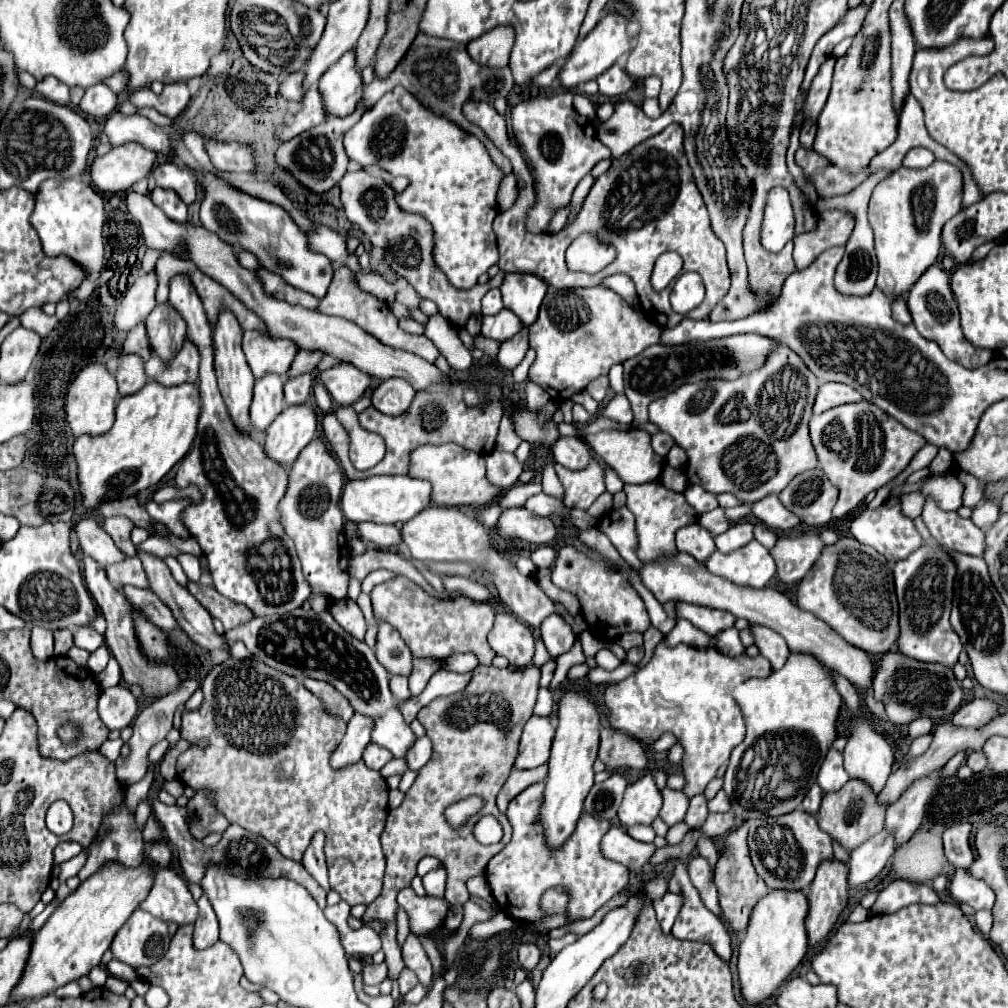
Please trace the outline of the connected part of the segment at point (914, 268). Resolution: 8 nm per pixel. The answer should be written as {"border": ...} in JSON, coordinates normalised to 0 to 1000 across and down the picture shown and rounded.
{"border":[[[927,159],[921,167],[899,167],[893,165],[891,171],[887,171],[883,177],[875,179],[863,198],[861,216],[863,224],[867,228],[869,238],[869,254],[873,262],[871,272],[871,286],[885,298],[887,294],[895,294],[903,288],[903,284],[915,274],[915,270],[929,260],[933,250],[933,230],[937,222],[948,214],[954,208],[954,171],[950,165],[938,161],[938,159]]]}

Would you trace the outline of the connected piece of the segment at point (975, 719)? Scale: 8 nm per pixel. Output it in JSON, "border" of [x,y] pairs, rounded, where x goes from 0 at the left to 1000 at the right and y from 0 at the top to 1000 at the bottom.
{"border":[[[968,692],[960,698],[956,698],[948,710],[944,710],[942,716],[950,720],[964,720],[964,722],[974,722],[982,714],[992,710],[992,700],[980,692]]]}

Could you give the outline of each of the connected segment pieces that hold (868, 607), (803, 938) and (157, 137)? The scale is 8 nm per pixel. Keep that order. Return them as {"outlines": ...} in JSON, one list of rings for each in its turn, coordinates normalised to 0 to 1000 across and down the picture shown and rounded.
{"outlines":[[[[833,534],[829,540],[821,542],[812,560],[808,560],[792,579],[790,591],[790,599],[796,601],[796,605],[806,607],[841,639],[861,649],[877,649],[885,645],[891,635],[891,595],[885,562],[873,548],[851,540],[847,534]]],[[[764,883],[744,907],[744,917],[734,935],[732,946],[732,966],[736,988],[744,996],[752,996],[760,992],[794,956],[798,946],[802,944],[802,887],[798,883]]],[[[111,111],[105,119],[103,133],[107,135],[111,145],[119,145],[125,141],[139,141],[149,149],[155,149],[157,153],[169,153],[169,139],[167,133],[151,123],[145,115],[133,113],[133,115],[123,115],[121,111]]]]}

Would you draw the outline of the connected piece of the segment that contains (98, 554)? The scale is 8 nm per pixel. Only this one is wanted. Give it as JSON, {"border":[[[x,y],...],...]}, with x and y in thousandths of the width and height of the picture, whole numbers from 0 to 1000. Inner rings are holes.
{"border":[[[89,512],[75,518],[73,530],[79,538],[79,544],[87,552],[93,552],[93,556],[97,556],[101,562],[113,560],[123,554],[123,550],[115,544],[113,536],[105,530],[105,526],[97,520],[97,516],[93,516]]]}

